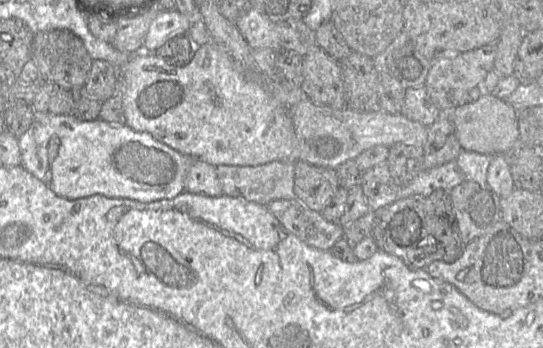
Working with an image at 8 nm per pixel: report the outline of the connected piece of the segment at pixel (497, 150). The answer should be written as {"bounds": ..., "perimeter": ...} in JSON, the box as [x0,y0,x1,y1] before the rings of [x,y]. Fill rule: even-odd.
{"bounds":[448,92,519,156],"perimeter":[[[485,92],[478,100],[457,107],[448,116],[462,150],[496,156],[506,154],[519,142],[518,111],[491,93]]]}

